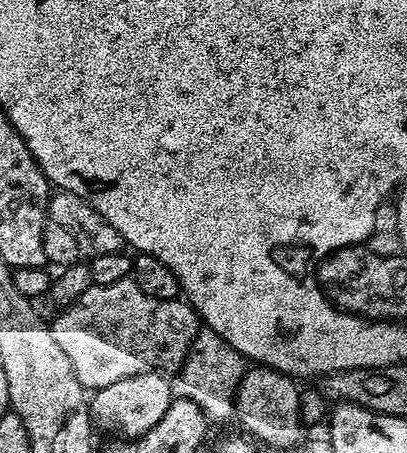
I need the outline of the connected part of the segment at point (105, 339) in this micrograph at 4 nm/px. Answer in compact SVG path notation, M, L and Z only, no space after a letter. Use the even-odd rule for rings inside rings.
M131 279L110 285L94 284L62 313L65 314L51 325L55 343L59 343L59 347L67 354L67 359L71 359L71 367L79 383L89 391L119 383L119 379L127 379L131 375L180 370L199 330L199 318L192 305L181 299L151 299L151 295L143 295L143 291L139 291L139 287Z

